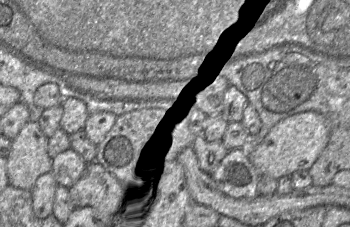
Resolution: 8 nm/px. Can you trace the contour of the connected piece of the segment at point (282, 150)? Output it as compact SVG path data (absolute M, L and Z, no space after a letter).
M308 111L292 115L271 128L264 139L248 148L248 157L261 176L280 179L301 170L309 170L319 158L330 138L327 116Z

